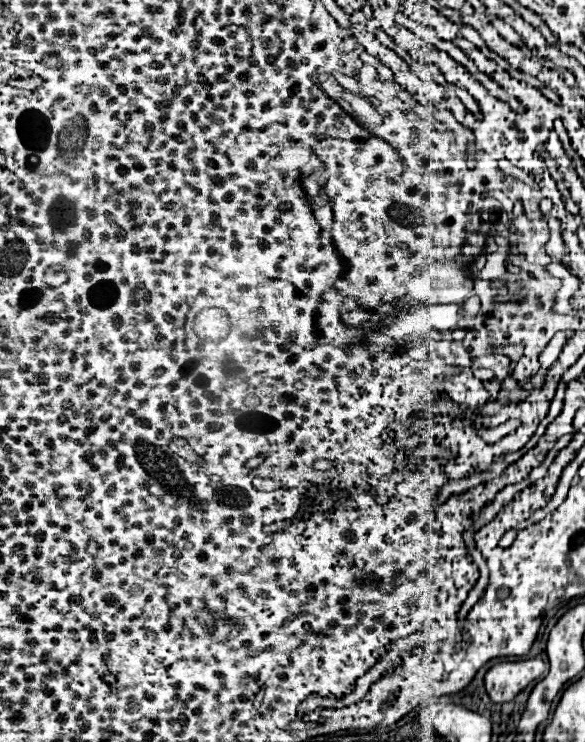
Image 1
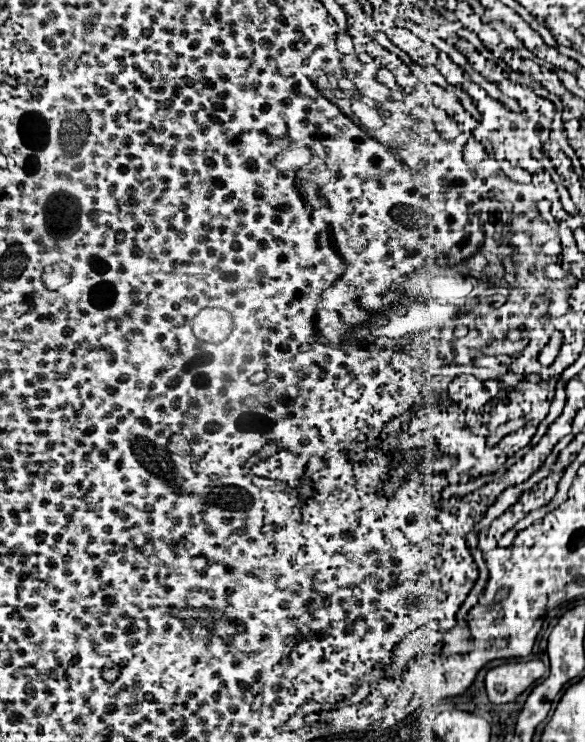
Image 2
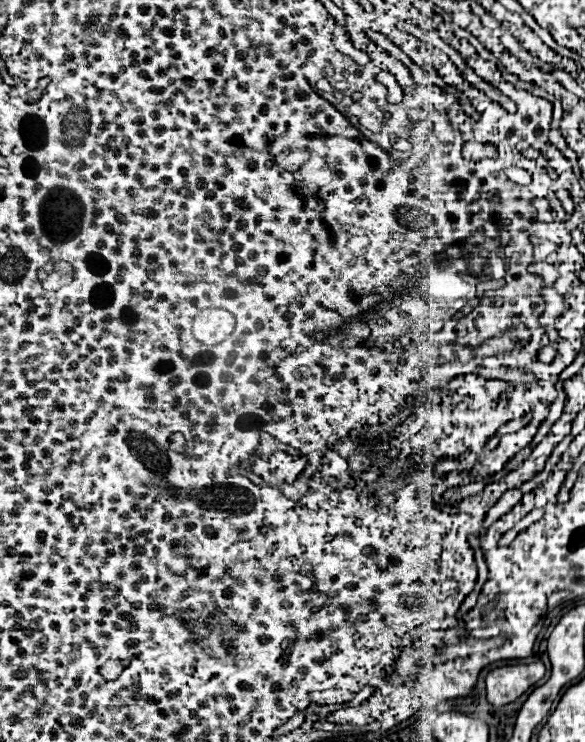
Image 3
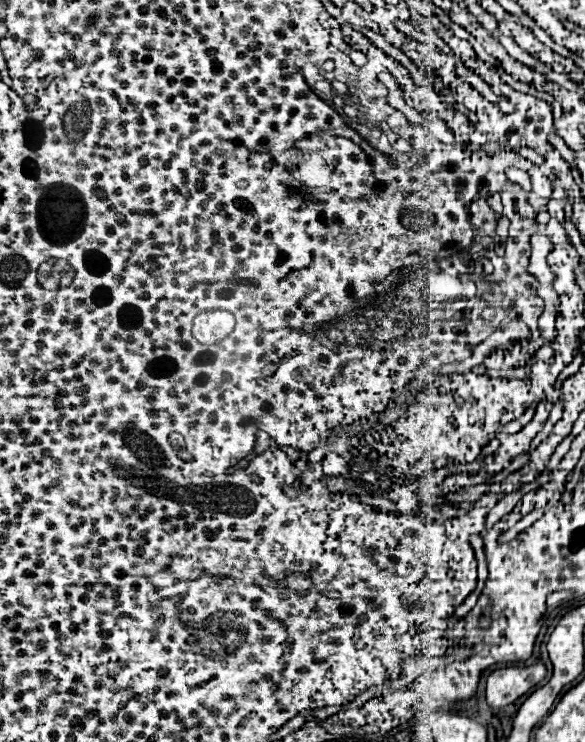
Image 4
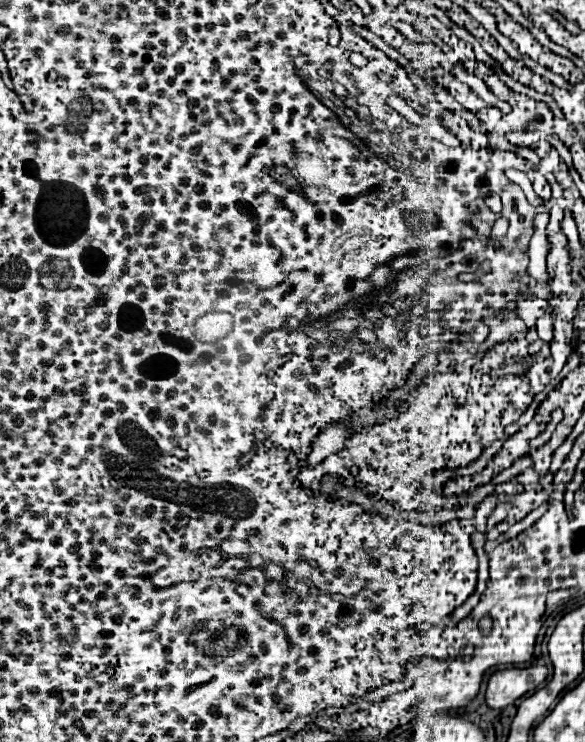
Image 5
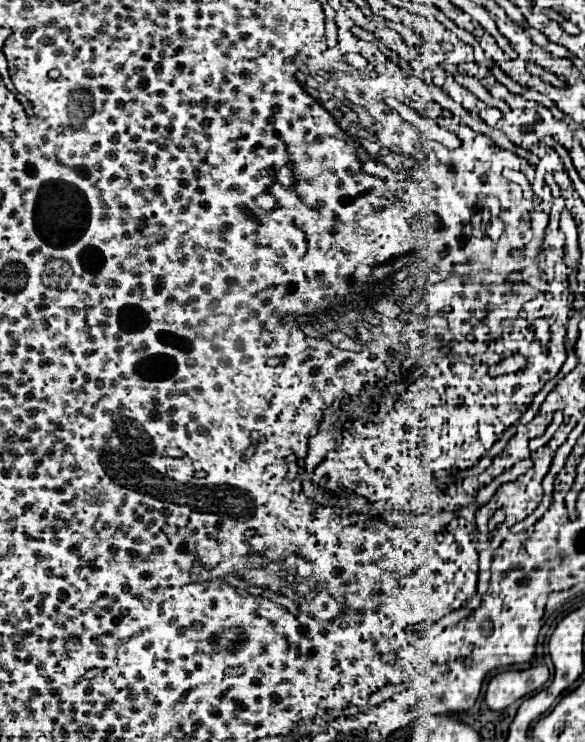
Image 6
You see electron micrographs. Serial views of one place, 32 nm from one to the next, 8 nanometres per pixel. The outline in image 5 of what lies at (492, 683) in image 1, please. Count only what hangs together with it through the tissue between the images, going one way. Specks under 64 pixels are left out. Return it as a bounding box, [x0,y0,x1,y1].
[486,666,548,710]

